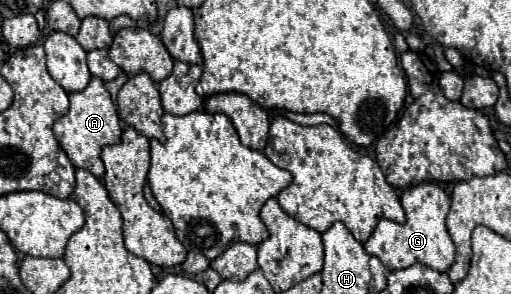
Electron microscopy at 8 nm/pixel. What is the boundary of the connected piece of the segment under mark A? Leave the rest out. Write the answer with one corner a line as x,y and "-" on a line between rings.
95,77
91,79
91,83
87,85
85,91
69,93
69,101
71,101
71,107
61,119
55,121
53,133
77,169
85,169
85,171
93,173
97,179
101,179
105,175
105,165
101,161
101,149
105,145
119,143
121,133
123,133
123,129
119,125
117,109
111,101
111,95
105,89
103,81
95,79

